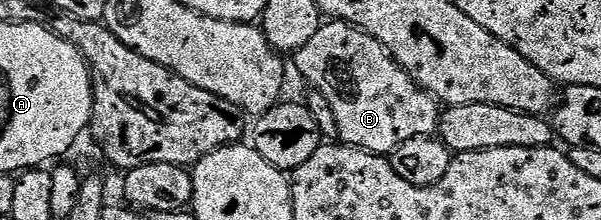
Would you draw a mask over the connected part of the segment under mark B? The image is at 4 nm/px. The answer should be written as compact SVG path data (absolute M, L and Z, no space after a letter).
M324 22L317 33L313 33L313 37L309 37L309 41L294 52L293 59L296 69L312 83L310 86L321 92L325 101L329 101L329 109L333 109L333 117L337 117L339 139L348 147L390 157L396 149L405 145L405 141L413 141L413 137L434 136L439 130L440 104L429 92L418 87L401 65L397 65L381 41L352 23Z

